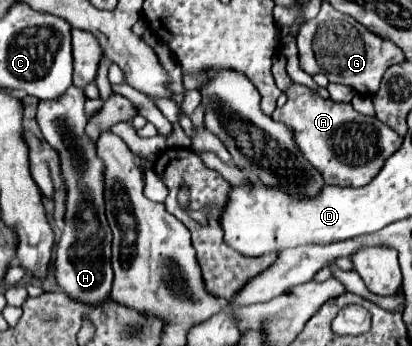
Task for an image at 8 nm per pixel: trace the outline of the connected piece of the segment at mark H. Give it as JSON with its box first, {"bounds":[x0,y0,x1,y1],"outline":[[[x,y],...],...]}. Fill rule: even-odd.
{"bounds":[36,85,112,305],"outline":[[[70,85],[70,89],[50,101],[40,101],[36,107],[36,121],[44,139],[58,151],[62,179],[66,187],[66,215],[64,231],[56,243],[54,277],[60,289],[86,305],[102,305],[112,287],[112,265],[110,245],[112,233],[104,215],[104,193],[102,193],[102,159],[96,157],[96,143],[86,135],[88,117],[84,115],[84,93]]]}

